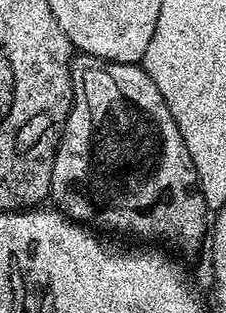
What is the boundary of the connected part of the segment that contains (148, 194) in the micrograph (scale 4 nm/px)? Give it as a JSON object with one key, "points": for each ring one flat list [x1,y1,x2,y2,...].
{"points":[[91,59,82,69,73,73,74,101,62,127,62,136,58,139,56,158,52,166,52,182,50,183,49,199,53,207,77,224,89,226,94,230,107,228,110,232,119,232,122,236,135,236,138,242,157,242,159,245,171,244,182,252,194,252,198,247,203,247,208,236,208,209,204,202,204,194,200,190,200,182,196,174,196,166,192,162,192,154,188,154,188,146,184,146,184,138,172,118,172,110,168,110,168,102,164,102,164,94,156,90,156,82,146,72,145,68,137,64,113,64,110,60]]}

